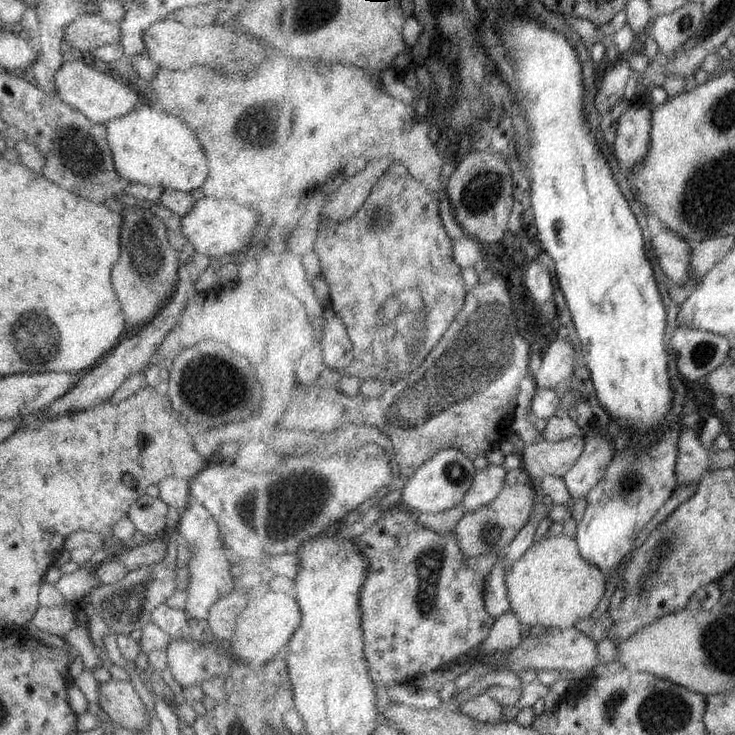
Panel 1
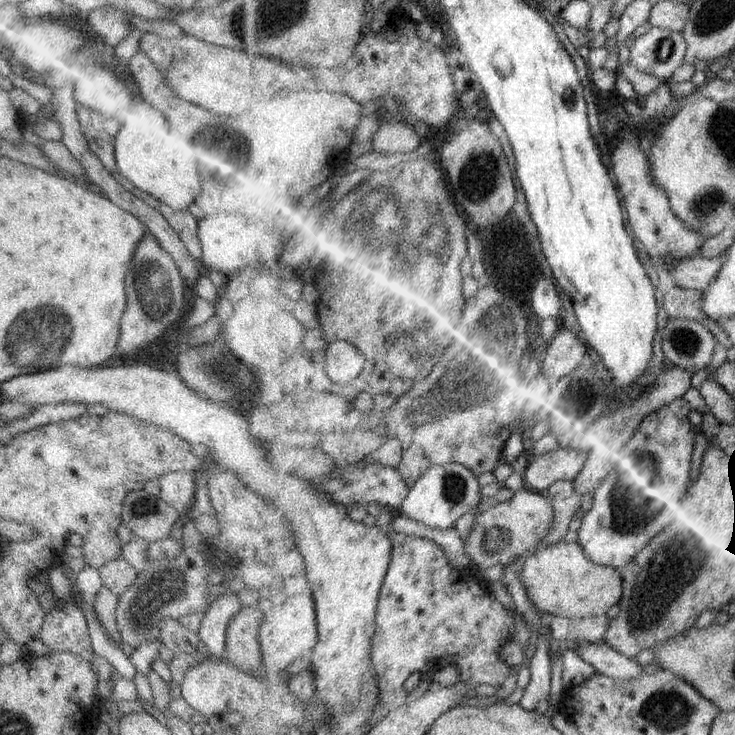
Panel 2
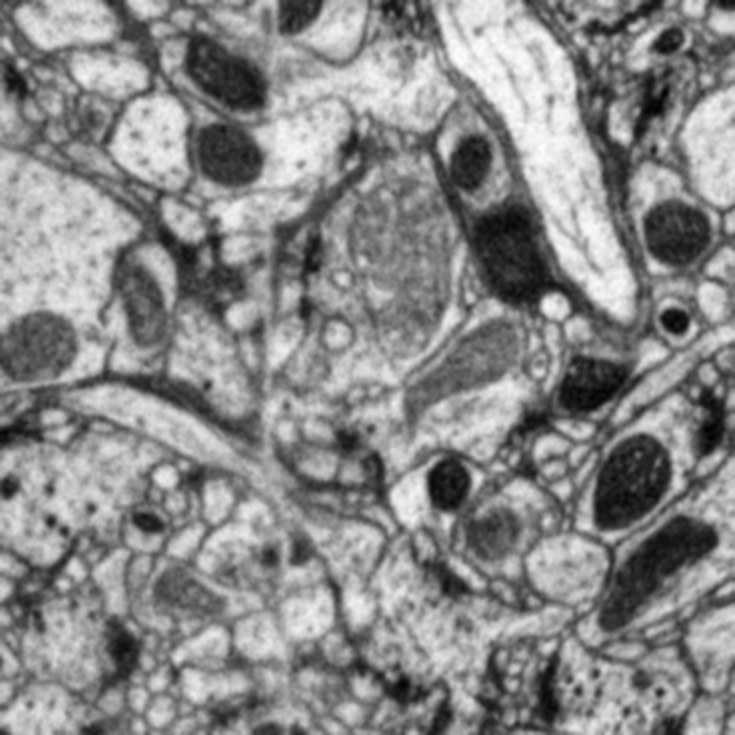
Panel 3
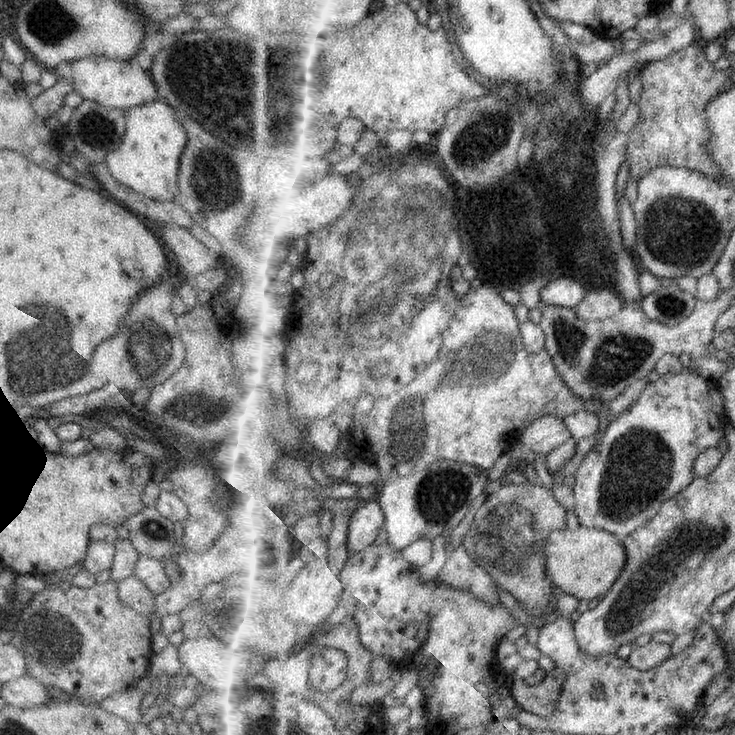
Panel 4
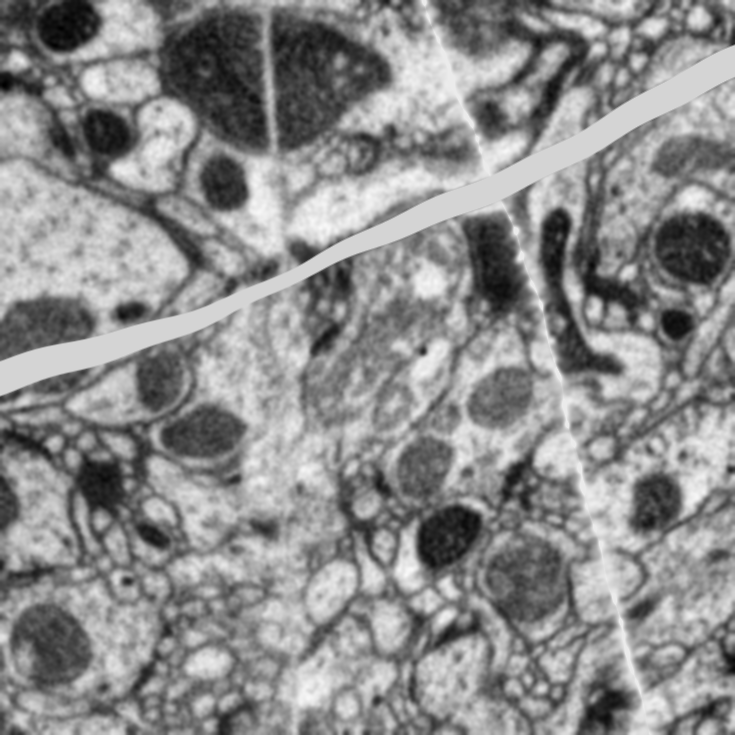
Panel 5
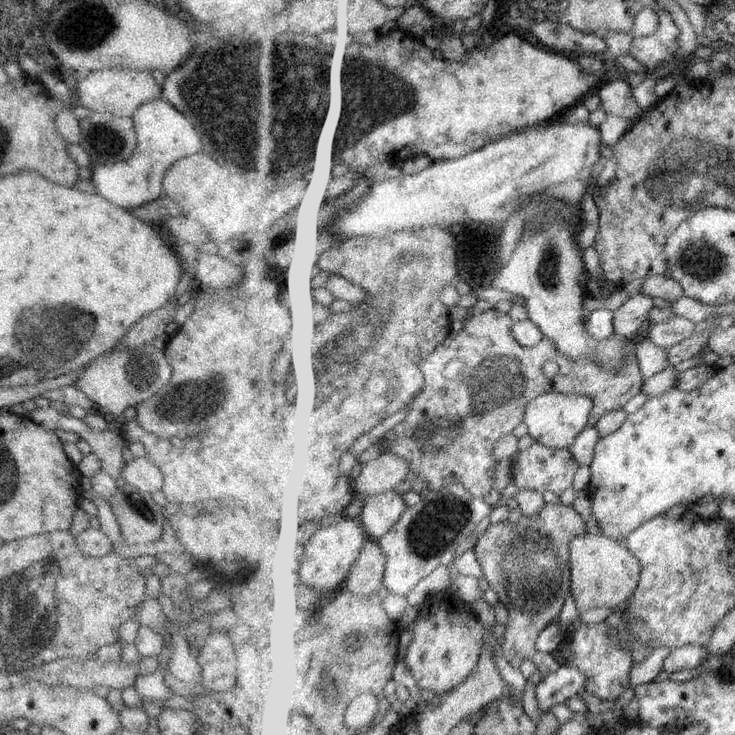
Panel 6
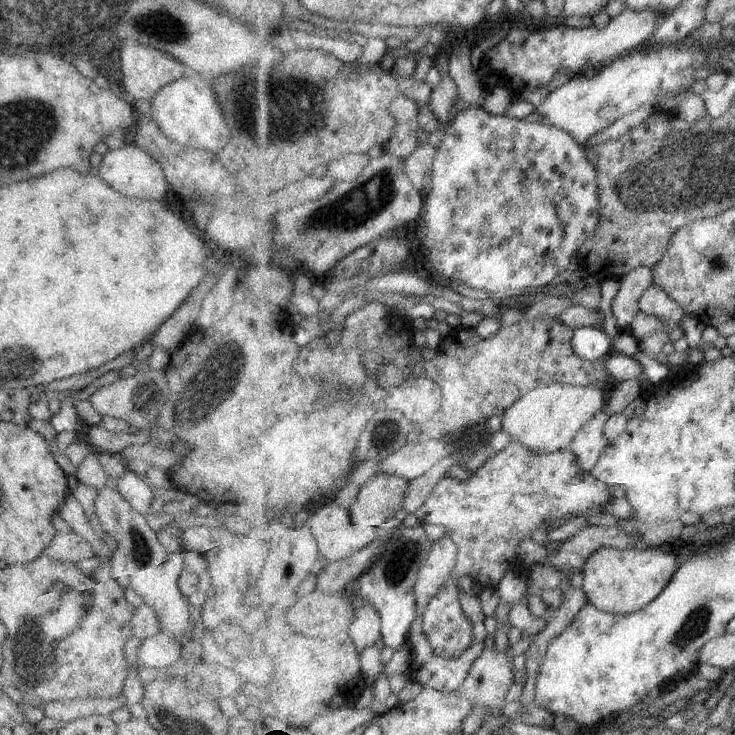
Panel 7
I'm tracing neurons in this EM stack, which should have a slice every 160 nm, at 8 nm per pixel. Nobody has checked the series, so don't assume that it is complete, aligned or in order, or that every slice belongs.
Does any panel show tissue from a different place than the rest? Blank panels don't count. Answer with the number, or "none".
none

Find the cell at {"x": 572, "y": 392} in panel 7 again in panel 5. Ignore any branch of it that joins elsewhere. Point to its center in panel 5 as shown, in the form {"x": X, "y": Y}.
{"x": 563, "y": 454}

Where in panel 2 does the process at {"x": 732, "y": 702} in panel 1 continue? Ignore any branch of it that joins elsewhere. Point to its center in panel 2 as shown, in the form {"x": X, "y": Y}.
{"x": 734, "y": 732}

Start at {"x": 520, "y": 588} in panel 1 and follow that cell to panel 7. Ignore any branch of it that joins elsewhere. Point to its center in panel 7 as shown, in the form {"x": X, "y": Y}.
{"x": 623, "y": 581}

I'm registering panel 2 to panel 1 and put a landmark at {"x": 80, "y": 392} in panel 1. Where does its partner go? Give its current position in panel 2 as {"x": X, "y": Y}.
{"x": 73, "y": 387}

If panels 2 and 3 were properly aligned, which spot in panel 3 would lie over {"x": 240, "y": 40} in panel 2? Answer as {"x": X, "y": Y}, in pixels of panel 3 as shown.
{"x": 266, "y": 41}

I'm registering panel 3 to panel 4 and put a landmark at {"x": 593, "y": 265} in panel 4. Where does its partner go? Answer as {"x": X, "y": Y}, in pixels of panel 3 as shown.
{"x": 591, "y": 277}

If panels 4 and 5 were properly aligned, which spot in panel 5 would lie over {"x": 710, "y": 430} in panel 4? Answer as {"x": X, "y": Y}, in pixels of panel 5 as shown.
{"x": 727, "y": 461}

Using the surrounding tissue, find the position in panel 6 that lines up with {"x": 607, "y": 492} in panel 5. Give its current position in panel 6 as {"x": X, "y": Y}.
{"x": 604, "y": 470}

